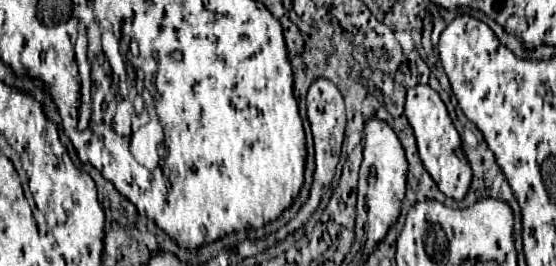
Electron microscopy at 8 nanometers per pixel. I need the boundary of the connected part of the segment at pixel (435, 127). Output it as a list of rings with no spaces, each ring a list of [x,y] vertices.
[[[417,84],[417,86],[409,88],[409,92],[407,92],[405,114],[415,132],[419,156],[423,160],[425,170],[431,174],[431,178],[437,182],[439,190],[445,196],[463,200],[469,190],[469,184],[471,184],[471,166],[461,152],[459,132],[455,130],[441,96],[429,84]]]

